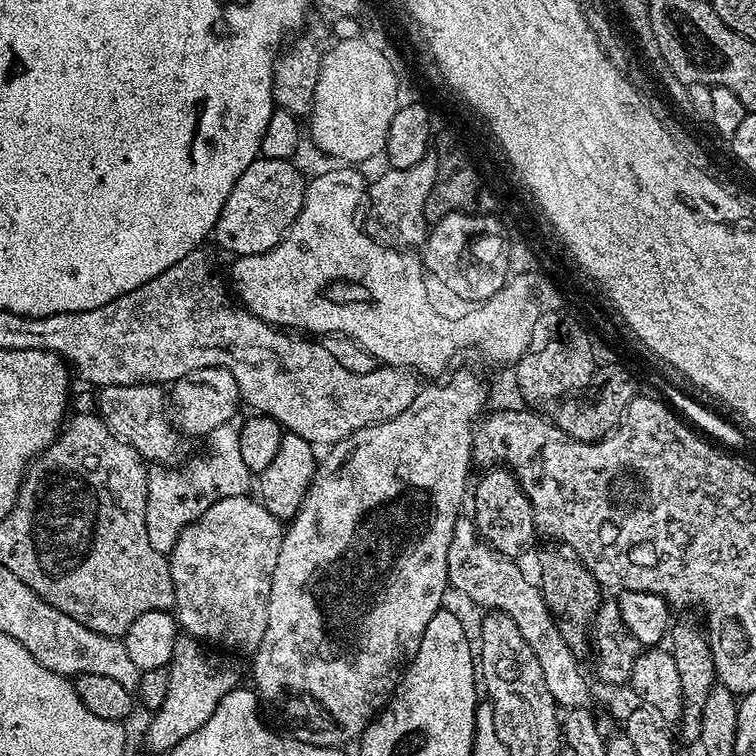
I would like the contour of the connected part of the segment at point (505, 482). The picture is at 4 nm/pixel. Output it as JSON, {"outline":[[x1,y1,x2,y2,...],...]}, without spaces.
{"outline":[[497,466,487,469,483,475,476,484,476,497,472,500,473,506,476,507,474,519,480,538,497,548,503,556,520,558,520,555,538,540,530,500,526,498,509,469]]}

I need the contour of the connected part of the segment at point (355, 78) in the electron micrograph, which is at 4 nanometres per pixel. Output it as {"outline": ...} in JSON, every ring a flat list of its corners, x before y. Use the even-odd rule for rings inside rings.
{"outline":[[346,43,336,48,332,55,325,56,322,62,322,70,318,74,318,86,314,90,314,98,312,99,312,115,310,123,312,123,312,140,325,152,328,156,333,156,333,161,347,162,352,166,363,165,363,160,372,160,377,155,378,157,383,153,386,146,386,134,390,134,390,122,394,122,394,114,396,113,398,105,401,103,400,84,396,81,396,72,392,69,392,64,388,61,388,56,383,52,383,47,370,48,362,43]]}

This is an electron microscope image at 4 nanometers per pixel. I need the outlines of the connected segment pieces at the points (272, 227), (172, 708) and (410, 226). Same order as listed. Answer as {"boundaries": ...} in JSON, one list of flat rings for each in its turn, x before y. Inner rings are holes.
{"boundaries":[[[258,158,246,166,246,170,242,170,242,178,234,182,234,190,230,190,230,198,226,198,226,206,222,206,214,229,214,240,232,252,233,257,270,250,298,218,304,201,306,176,294,165,292,160]],[[180,634,176,637,174,654,169,662,167,670,170,674,170,686,166,689,166,698,157,712,151,713,152,721,144,732,144,740,152,752,171,753,182,738,194,734,218,710,218,702,226,698,233,688,241,683,236,668,228,660,223,660,215,651,209,650,201,641,193,636],[205,648,205,649,204,649]],[[429,154,422,158,422,162,414,162,414,166,406,166,406,170,388,168,377,178,371,181,366,192,367,203,372,203,372,216,376,219,376,224,389,236,393,245,404,250,416,250,428,239,430,231,430,221,424,217,426,210,426,194,430,194,430,186,434,186,434,178,438,174,435,155]]]}

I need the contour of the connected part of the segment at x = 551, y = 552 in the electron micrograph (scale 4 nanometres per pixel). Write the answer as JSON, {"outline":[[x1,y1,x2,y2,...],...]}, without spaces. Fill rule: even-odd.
{"outline":[[548,546,540,552,540,580,538,587,544,596,550,614,556,619,562,638,566,638,566,646,577,658,584,658,590,652,590,633,594,628,594,617,599,613,602,603,602,589,594,574,586,570,586,566,574,554,572,548]]}

